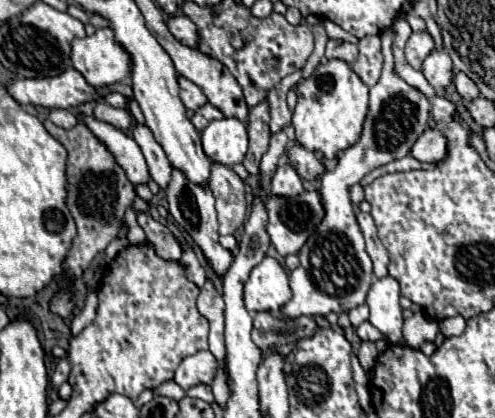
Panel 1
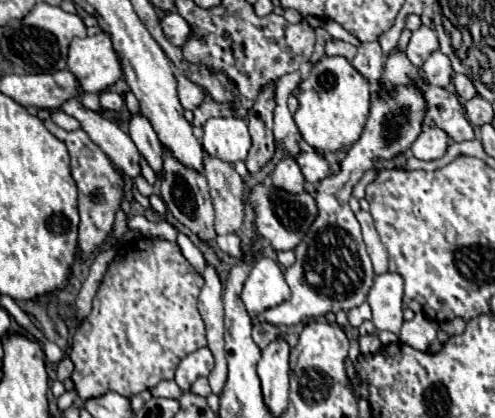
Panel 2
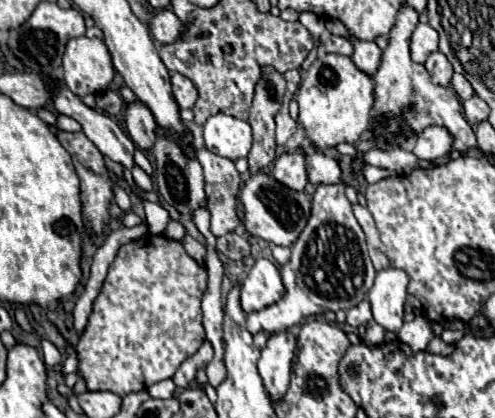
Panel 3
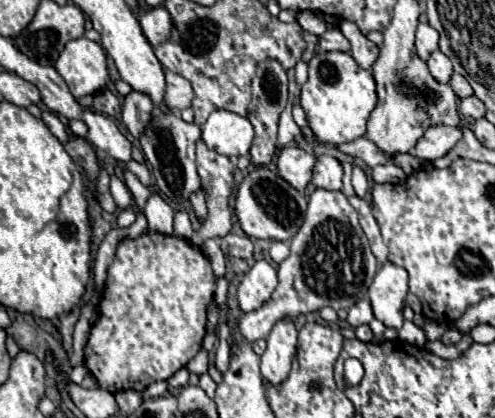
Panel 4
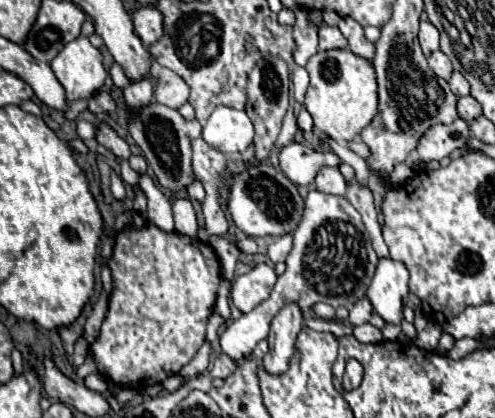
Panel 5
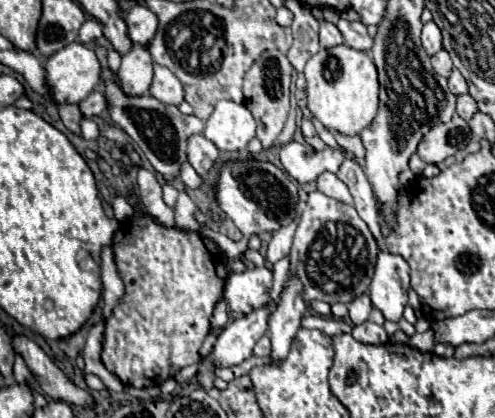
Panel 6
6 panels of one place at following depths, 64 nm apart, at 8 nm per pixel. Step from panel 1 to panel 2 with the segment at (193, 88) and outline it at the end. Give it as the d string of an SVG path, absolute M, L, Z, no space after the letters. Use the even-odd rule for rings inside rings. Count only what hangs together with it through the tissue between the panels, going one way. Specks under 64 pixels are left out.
M176 72L176 82L178 82L180 104L184 106L184 110L194 110L204 100L202 88L198 88L184 72Z

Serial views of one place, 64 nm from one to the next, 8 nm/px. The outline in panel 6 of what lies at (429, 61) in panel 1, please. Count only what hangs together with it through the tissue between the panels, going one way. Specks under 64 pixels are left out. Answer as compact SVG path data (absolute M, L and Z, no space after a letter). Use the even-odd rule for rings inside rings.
M440 50L438 54L432 56L432 66L434 66L434 72L440 74L440 76L450 76L452 72L452 58L448 56L446 50Z

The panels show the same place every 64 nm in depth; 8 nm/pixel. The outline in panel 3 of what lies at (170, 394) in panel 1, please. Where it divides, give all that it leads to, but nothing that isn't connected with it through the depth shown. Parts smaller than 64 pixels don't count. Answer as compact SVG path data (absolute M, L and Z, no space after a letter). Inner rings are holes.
M162 380L162 382L156 382L154 386L150 386L148 394L152 398L170 398L174 394L174 390L176 390L176 386L172 380Z

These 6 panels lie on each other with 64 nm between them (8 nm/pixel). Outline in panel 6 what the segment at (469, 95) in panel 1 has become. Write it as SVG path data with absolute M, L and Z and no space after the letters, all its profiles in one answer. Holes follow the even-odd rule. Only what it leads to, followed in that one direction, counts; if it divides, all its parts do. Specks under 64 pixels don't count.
M454 68L452 70L452 74L450 74L450 78L448 78L448 88L450 88L450 92L452 94L466 94L468 92L468 86L466 86L466 80L464 80L464 76Z

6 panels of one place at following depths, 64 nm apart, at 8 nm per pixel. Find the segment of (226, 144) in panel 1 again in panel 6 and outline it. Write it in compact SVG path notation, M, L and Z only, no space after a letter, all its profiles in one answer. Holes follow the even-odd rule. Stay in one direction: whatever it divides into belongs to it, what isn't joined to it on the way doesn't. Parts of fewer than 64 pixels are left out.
M220 100L206 120L204 136L220 150L242 150L256 136L256 120L244 104Z

